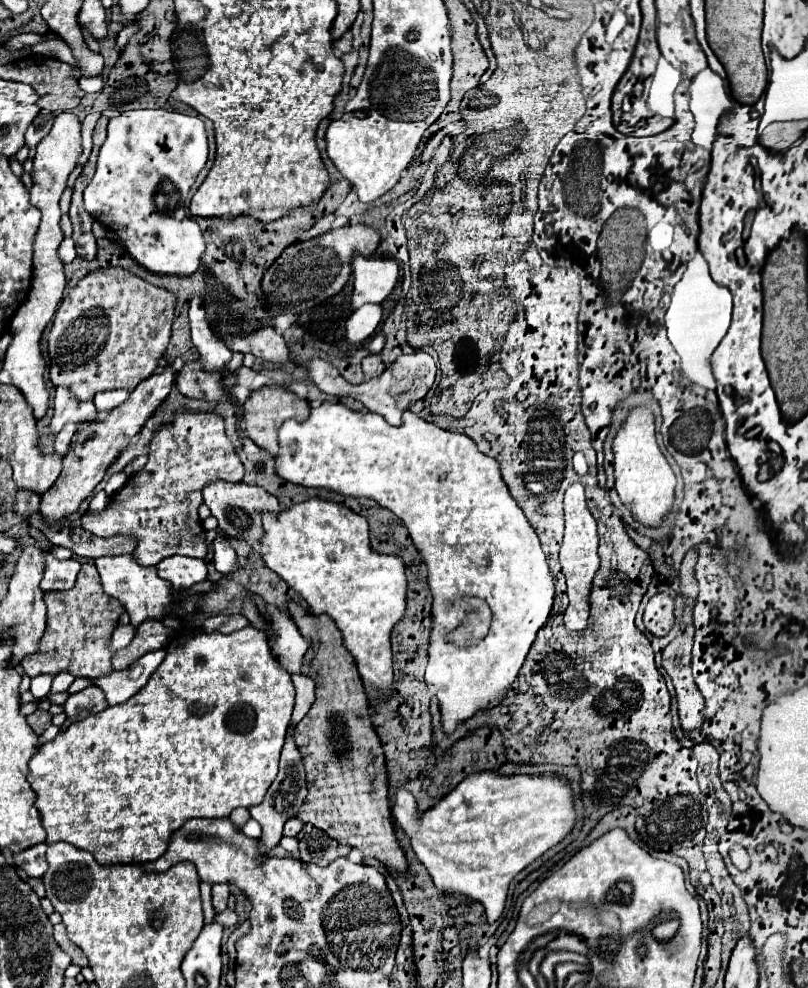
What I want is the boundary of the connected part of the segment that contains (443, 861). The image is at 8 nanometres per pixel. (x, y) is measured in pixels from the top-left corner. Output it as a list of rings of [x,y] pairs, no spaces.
[[[486,769],[464,777],[428,811],[420,813],[406,789],[390,787],[390,803],[394,825],[408,835],[412,851],[432,875],[436,889],[482,903],[488,921],[502,915],[510,881],[576,825],[570,781],[556,773],[502,775]]]

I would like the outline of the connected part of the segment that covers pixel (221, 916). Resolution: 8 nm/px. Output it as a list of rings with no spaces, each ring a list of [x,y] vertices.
[[[224,909],[224,911],[216,911],[214,913],[214,921],[220,923],[222,927],[234,927],[238,923],[238,915],[230,909]]]

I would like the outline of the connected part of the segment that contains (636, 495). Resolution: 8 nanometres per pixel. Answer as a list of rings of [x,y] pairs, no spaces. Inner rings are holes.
[[[638,407],[628,415],[614,439],[614,475],[620,501],[630,509],[632,517],[646,527],[660,527],[674,505],[676,477],[658,449],[654,417],[644,407]]]

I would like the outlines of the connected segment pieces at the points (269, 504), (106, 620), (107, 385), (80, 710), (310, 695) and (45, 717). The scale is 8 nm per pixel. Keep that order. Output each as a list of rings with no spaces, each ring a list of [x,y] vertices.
[[[214,481],[204,487],[204,503],[208,505],[210,513],[218,519],[220,531],[226,533],[232,539],[256,543],[264,537],[262,529],[262,513],[272,513],[280,515],[282,507],[274,495],[270,495],[262,487],[250,487],[246,483],[226,483],[226,481]]]
[[[84,563],[76,585],[66,591],[44,591],[44,603],[50,613],[50,625],[40,643],[40,651],[28,657],[28,667],[24,673],[28,677],[36,675],[58,675],[62,671],[74,677],[106,677],[112,673],[112,649],[110,635],[124,613],[124,607],[114,597],[102,591],[100,575],[94,563]]]
[[[108,267],[108,269],[90,271],[62,299],[54,315],[52,327],[48,331],[52,385],[66,387],[78,401],[92,401],[96,393],[108,391],[108,389],[134,391],[140,381],[144,381],[158,369],[158,361],[164,355],[168,339],[170,339],[174,307],[176,307],[174,293],[136,277],[128,269]]]
[[[90,685],[84,691],[68,697],[68,701],[64,703],[64,713],[70,723],[76,723],[76,721],[82,721],[90,715],[104,711],[106,707],[108,707],[108,701],[104,693],[96,685]]]
[[[292,673],[292,683],[296,687],[296,703],[294,703],[292,723],[298,723],[314,703],[314,681],[306,675]]]
[[[40,709],[34,711],[32,715],[28,715],[26,719],[28,719],[28,725],[34,729],[34,733],[38,733],[38,735],[42,735],[52,723],[52,715],[48,711],[40,711]]]

